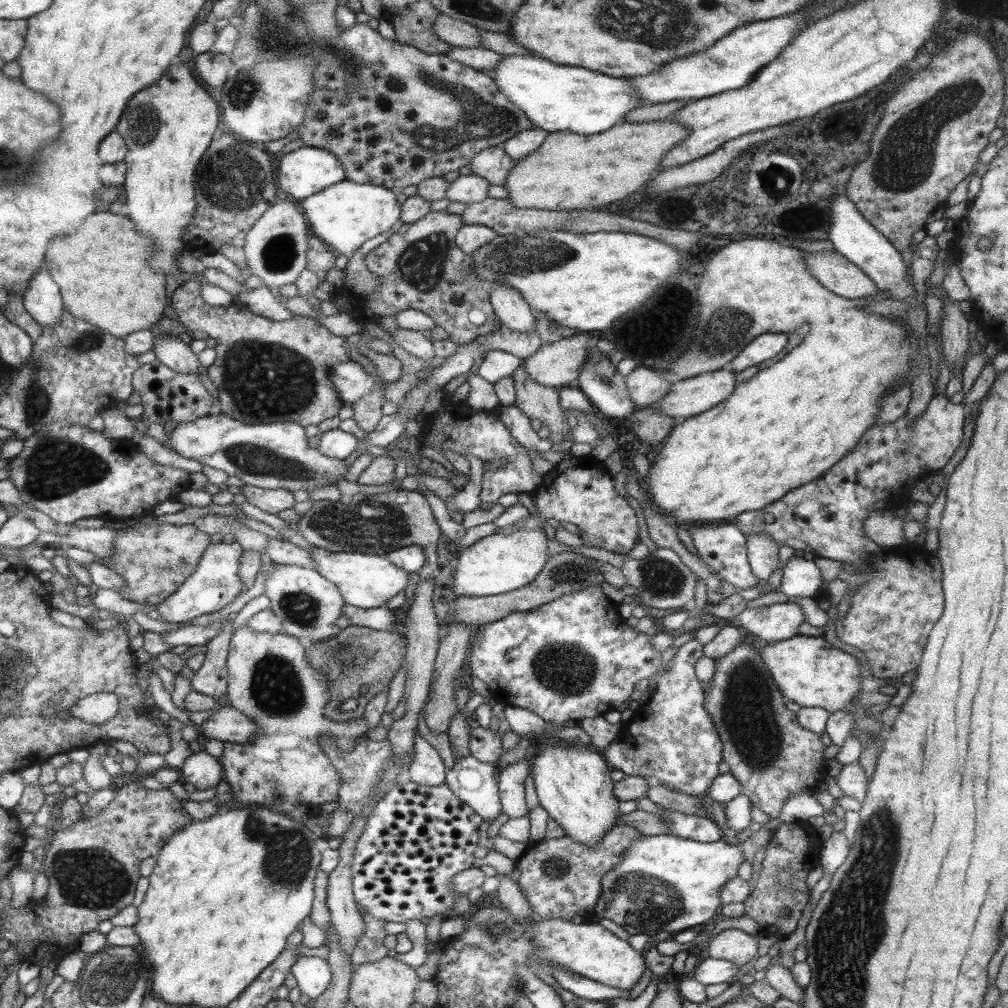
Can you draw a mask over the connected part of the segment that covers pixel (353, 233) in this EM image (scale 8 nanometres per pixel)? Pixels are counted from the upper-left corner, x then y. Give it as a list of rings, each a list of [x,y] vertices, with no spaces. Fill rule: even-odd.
[[[346,179],[341,183],[325,187],[315,193],[315,196],[301,200],[299,211],[313,235],[346,257],[359,249],[365,240],[389,230],[395,224],[395,220],[399,220],[399,204],[395,202],[389,190],[379,185],[357,184]]]

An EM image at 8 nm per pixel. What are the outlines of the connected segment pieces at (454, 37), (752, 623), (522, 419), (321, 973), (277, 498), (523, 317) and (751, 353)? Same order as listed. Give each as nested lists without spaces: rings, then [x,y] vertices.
[[[439,14],[435,19],[433,31],[438,35],[439,40],[447,44],[461,48],[473,48],[481,46],[480,29],[465,22],[456,21],[448,16]]]
[[[796,601],[748,608],[729,618],[731,624],[757,640],[774,643],[800,632],[805,617]]]
[[[514,405],[497,406],[495,417],[510,430],[510,435],[526,449],[535,450],[537,454],[541,454],[551,448],[552,442],[548,438],[537,437],[537,433],[530,428],[529,419]]]
[[[299,956],[291,967],[291,974],[295,978],[299,992],[303,992],[313,1002],[329,985],[331,970],[326,959],[315,956]]]
[[[243,484],[240,487],[240,492],[246,502],[269,514],[276,515],[279,510],[297,506],[291,492],[283,489],[264,489]]]
[[[492,283],[489,298],[500,325],[519,333],[534,331],[535,318],[532,311],[515,290]]]
[[[770,333],[757,336],[749,345],[735,356],[725,369],[729,372],[741,372],[747,366],[753,366],[772,358],[787,345],[787,338],[782,333]]]

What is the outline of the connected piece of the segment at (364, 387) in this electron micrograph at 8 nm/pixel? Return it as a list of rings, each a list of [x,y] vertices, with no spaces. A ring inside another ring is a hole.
[[[351,361],[335,363],[331,366],[330,378],[343,403],[357,401],[363,393],[375,389],[375,385],[381,387],[386,385],[383,380],[365,373],[361,365]]]

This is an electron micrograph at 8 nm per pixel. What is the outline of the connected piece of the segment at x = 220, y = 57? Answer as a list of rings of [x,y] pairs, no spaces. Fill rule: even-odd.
[[[204,52],[195,57],[195,75],[213,88],[219,88],[227,81],[227,70],[232,67],[229,56],[215,52]]]

